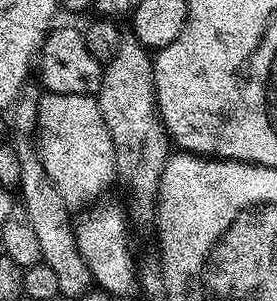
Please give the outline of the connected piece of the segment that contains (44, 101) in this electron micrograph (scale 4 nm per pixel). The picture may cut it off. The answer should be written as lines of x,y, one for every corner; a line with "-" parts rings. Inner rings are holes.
43,92
41,96
38,97
38,124
36,126
36,138
37,137
38,145
36,144
36,152
38,156
42,158
44,171
48,171
48,179
52,179
52,183
60,191
64,203
72,211
82,211
87,207
93,206
95,202
99,200
97,197
109,187
110,180
115,180
116,170
114,168
114,144
112,143
112,135
108,135
108,127
102,118
102,112
98,106
97,96
85,97
84,95
60,95
59,93

